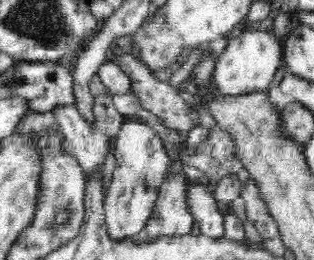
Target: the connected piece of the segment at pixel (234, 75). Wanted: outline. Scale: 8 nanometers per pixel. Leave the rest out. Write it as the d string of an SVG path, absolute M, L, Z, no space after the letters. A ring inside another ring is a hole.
M264 24L253 32L243 31L236 38L229 40L216 67L214 92L239 96L242 93L265 91L273 82L277 70L285 67L283 39L284 37L277 38L277 34L270 28L265 28Z

